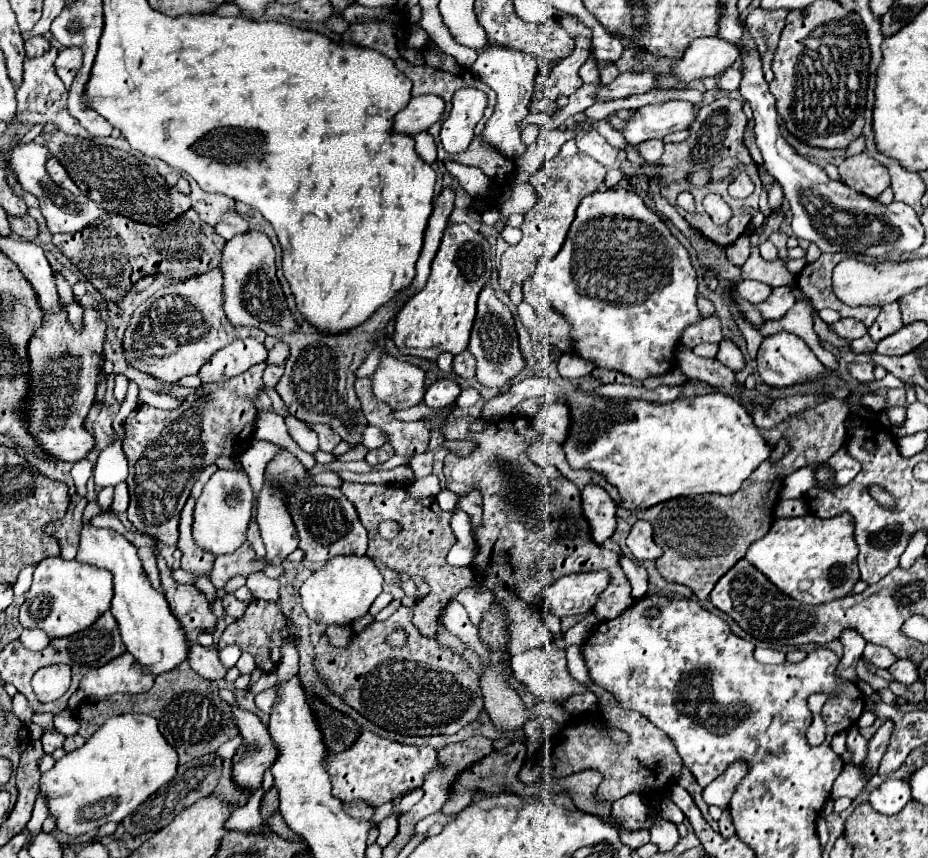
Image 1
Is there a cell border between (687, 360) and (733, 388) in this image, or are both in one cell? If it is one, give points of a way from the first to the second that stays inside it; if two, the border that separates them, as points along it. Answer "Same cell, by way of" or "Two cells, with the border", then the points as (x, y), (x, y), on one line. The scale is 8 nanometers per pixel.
Same cell, by way of (715, 379)

